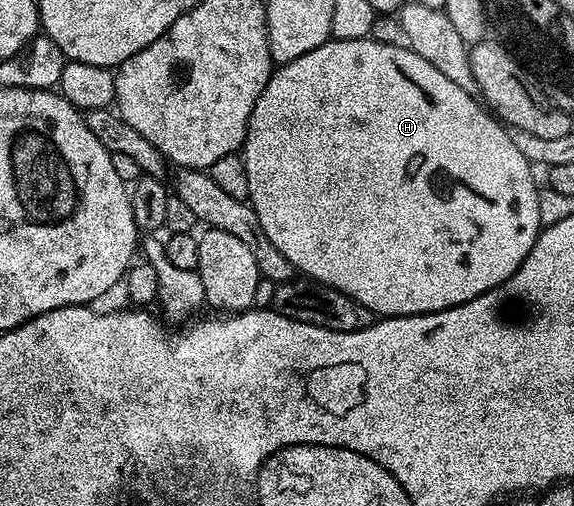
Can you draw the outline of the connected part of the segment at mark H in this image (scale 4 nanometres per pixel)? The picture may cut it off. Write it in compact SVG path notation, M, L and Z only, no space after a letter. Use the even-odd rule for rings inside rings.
M370 37L330 40L307 52L307 56L299 56L299 60L278 65L270 74L269 83L249 117L243 157L249 185L247 201L255 216L259 216L259 224L263 224L267 240L283 252L294 271L301 270L297 272L304 277L359 300L363 308L371 308L374 316L402 318L404 314L434 314L483 296L488 290L506 282L521 267L543 229L539 220L539 182L537 186L533 179L534 167L525 159L523 152L511 144L509 130L474 95L463 92L463 88L447 80L439 68L427 64L423 56L401 44L374 42ZM325 118L385 118L385 122L365 126L361 134L357 134L357 130L345 130L345 158L337 158L337 166L333 166L333 202L325 202L325 170L321 170L321 182L317 182L317 154L325 158Z

